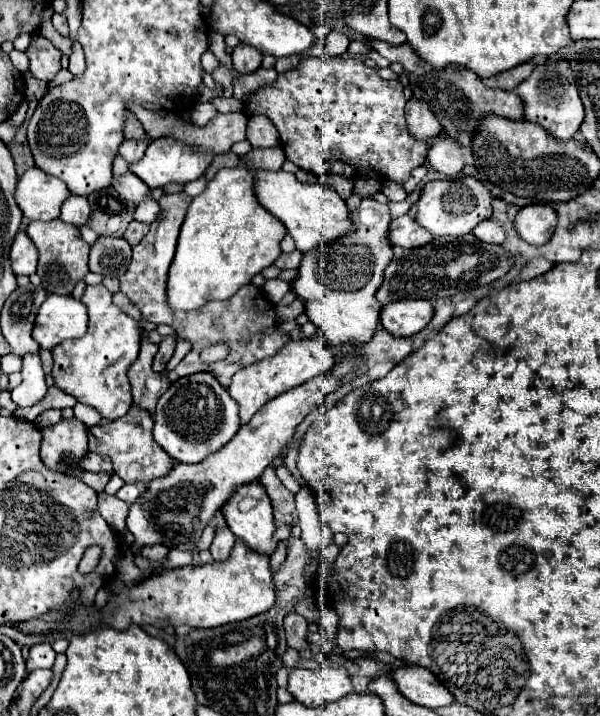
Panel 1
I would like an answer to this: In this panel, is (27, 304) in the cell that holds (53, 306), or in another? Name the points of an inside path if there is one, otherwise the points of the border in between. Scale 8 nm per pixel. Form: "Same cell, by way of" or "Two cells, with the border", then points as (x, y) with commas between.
Two cells, with the border (42, 349), (41, 345), (33, 338), (32, 333), (37, 319), (39, 308), (41, 307), (41, 304), (45, 301), (45, 298), (48, 296), (48, 293)

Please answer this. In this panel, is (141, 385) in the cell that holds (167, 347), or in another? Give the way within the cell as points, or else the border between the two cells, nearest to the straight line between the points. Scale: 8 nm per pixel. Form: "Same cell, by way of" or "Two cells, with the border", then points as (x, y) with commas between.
Two cells, with the border (158, 345), (158, 352), (155, 354), (155, 357), (153, 358), (152, 367), (155, 372), (160, 373)

